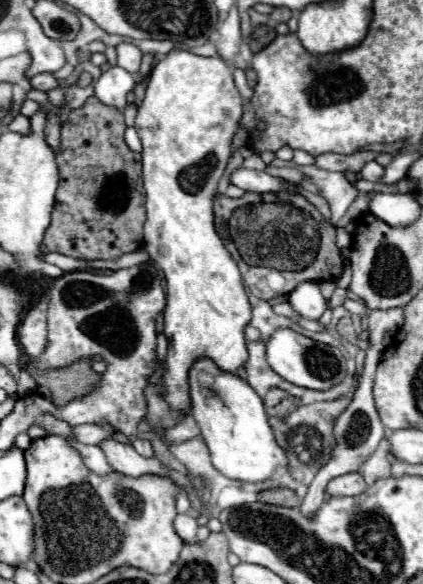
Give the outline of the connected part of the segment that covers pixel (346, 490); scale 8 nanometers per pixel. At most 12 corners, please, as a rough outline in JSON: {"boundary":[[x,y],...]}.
{"boundary":[[347,473],[327,483],[333,497],[353,497],[365,491],[357,473]]}

